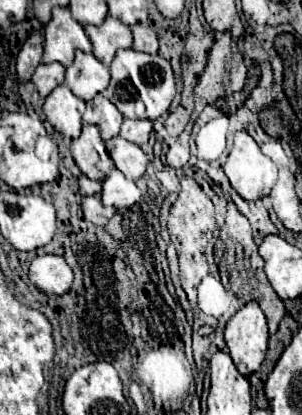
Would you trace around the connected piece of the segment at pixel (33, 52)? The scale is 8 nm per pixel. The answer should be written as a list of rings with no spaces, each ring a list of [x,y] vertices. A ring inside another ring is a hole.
[[[33,33],[29,39],[23,43],[19,55],[17,55],[17,83],[25,83],[31,79],[33,71],[41,63],[43,55],[43,33]]]

